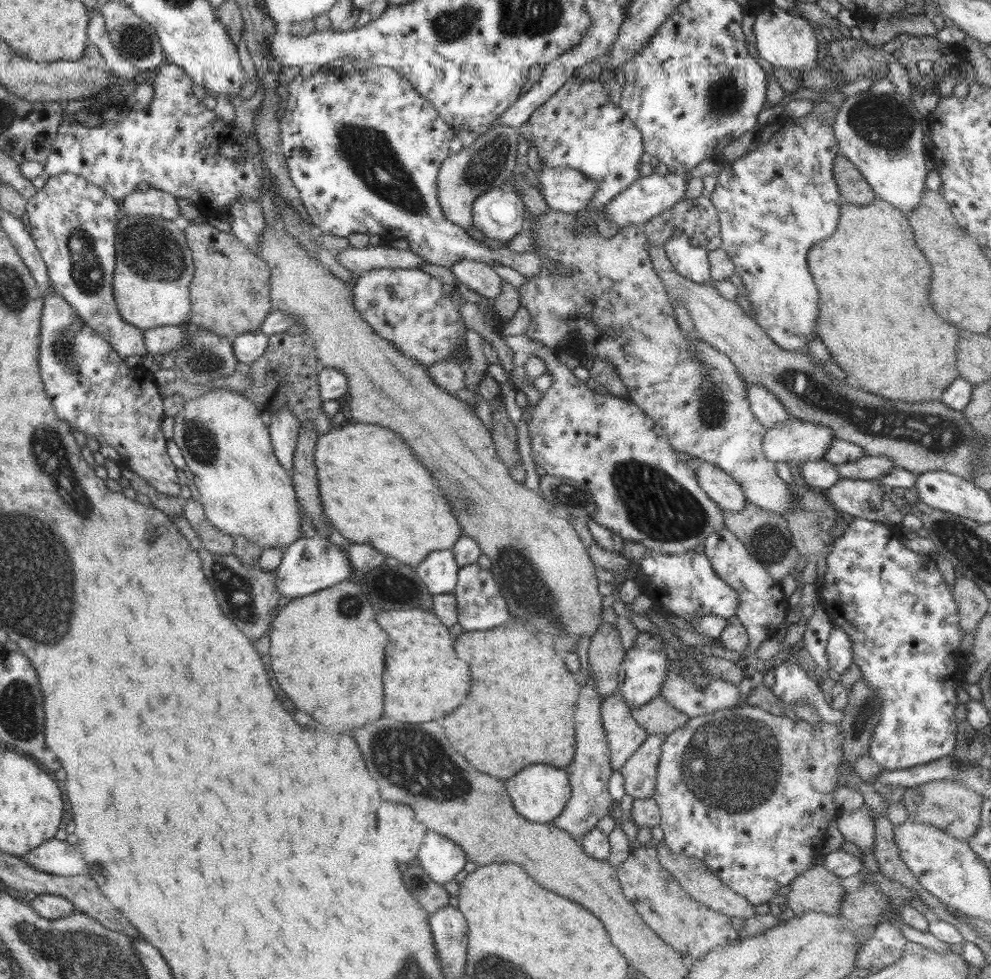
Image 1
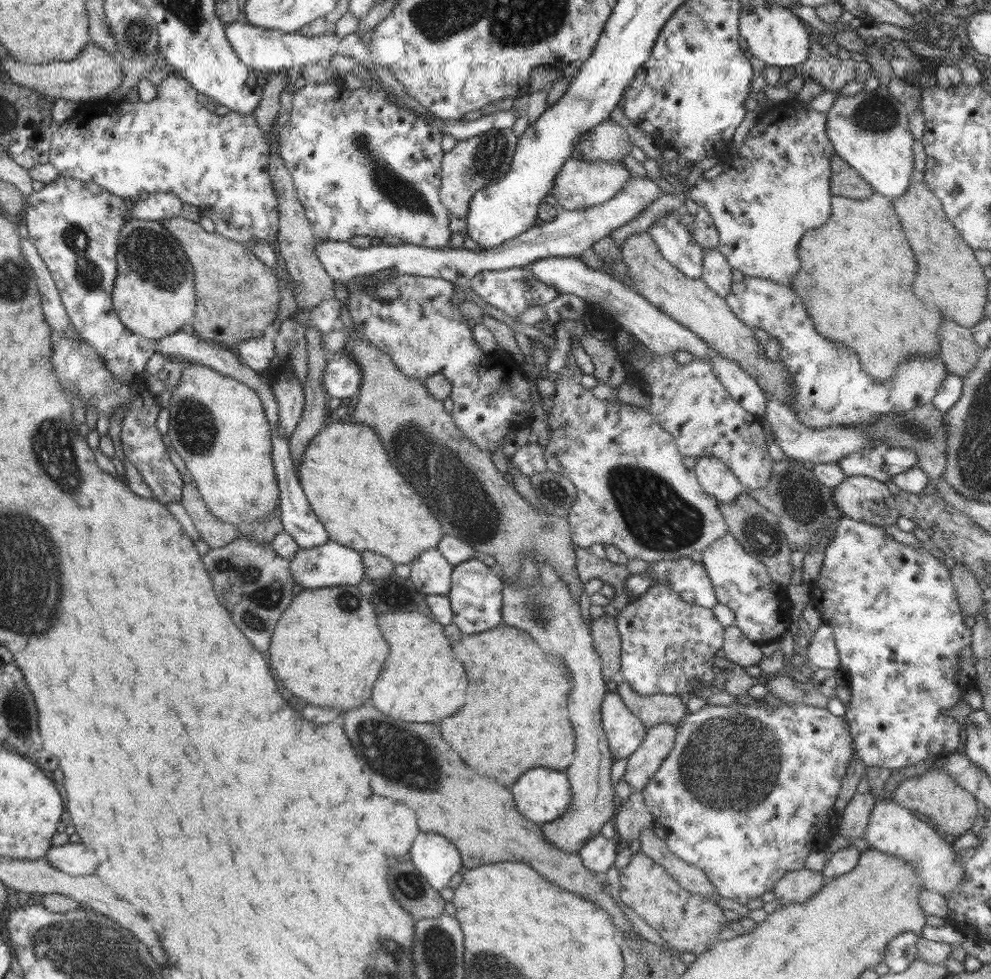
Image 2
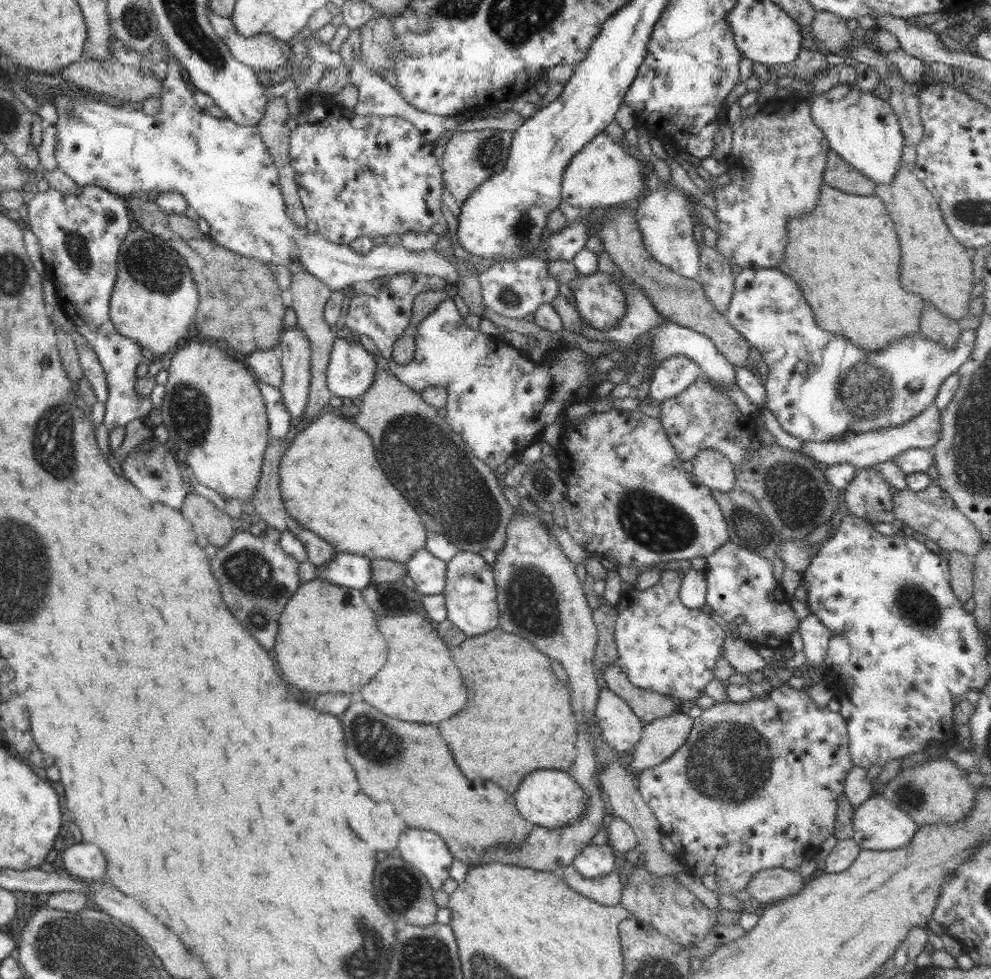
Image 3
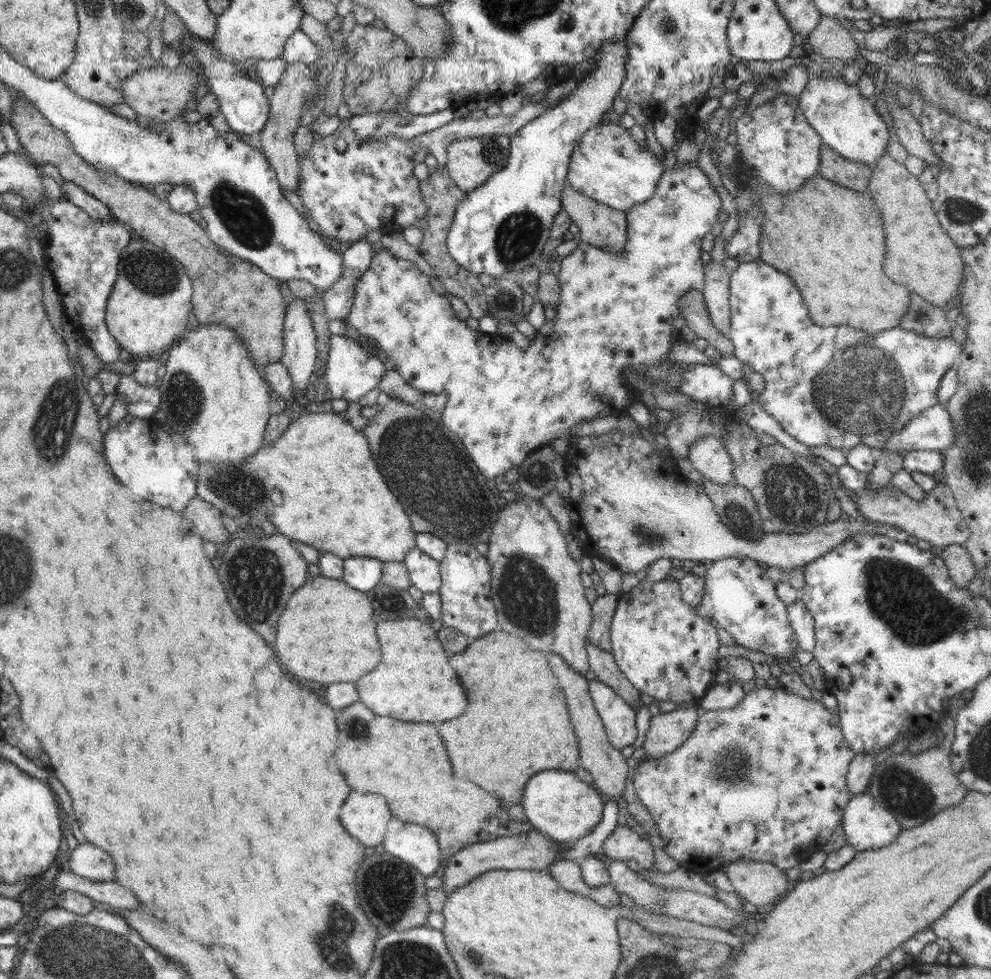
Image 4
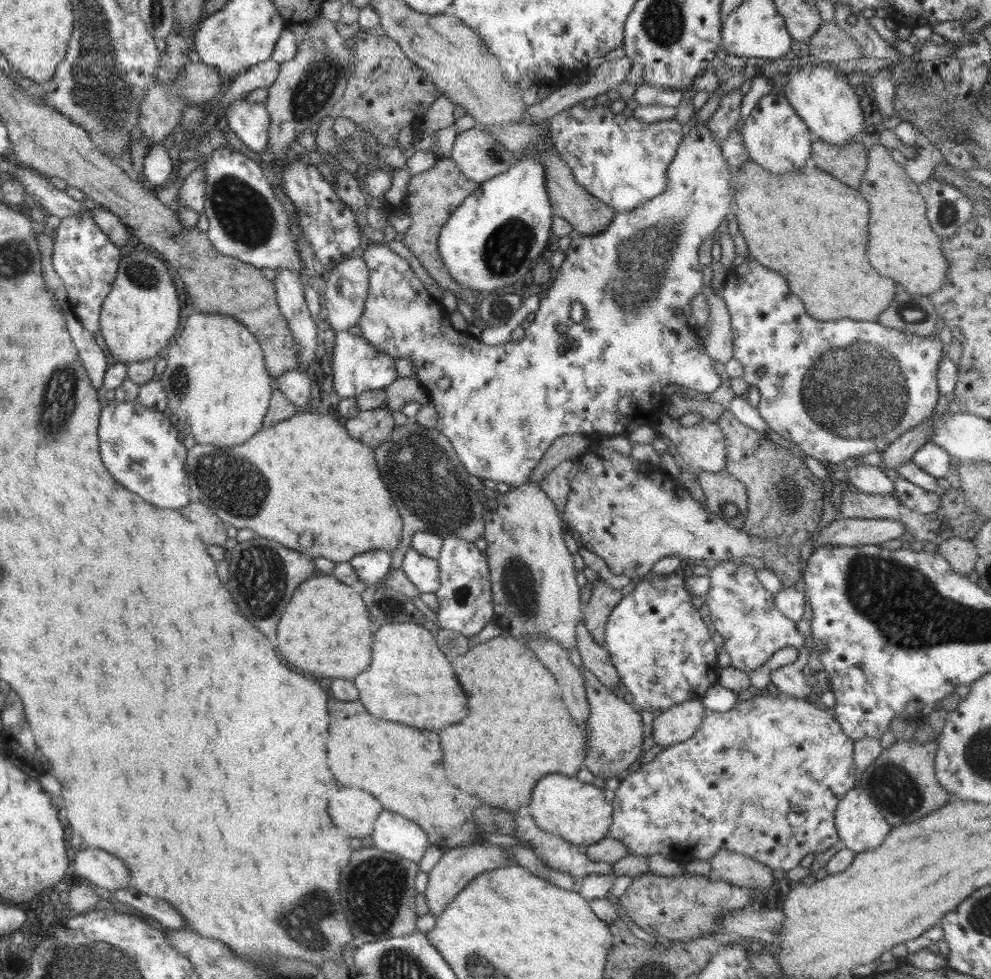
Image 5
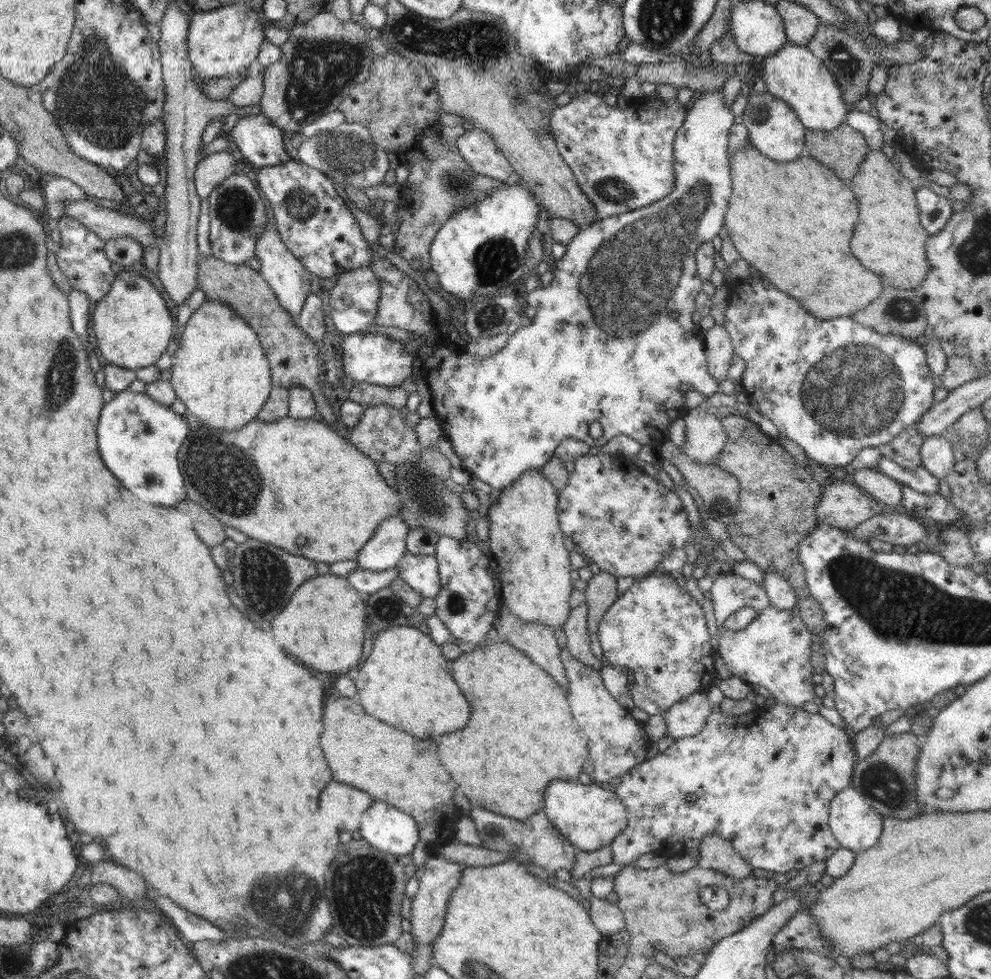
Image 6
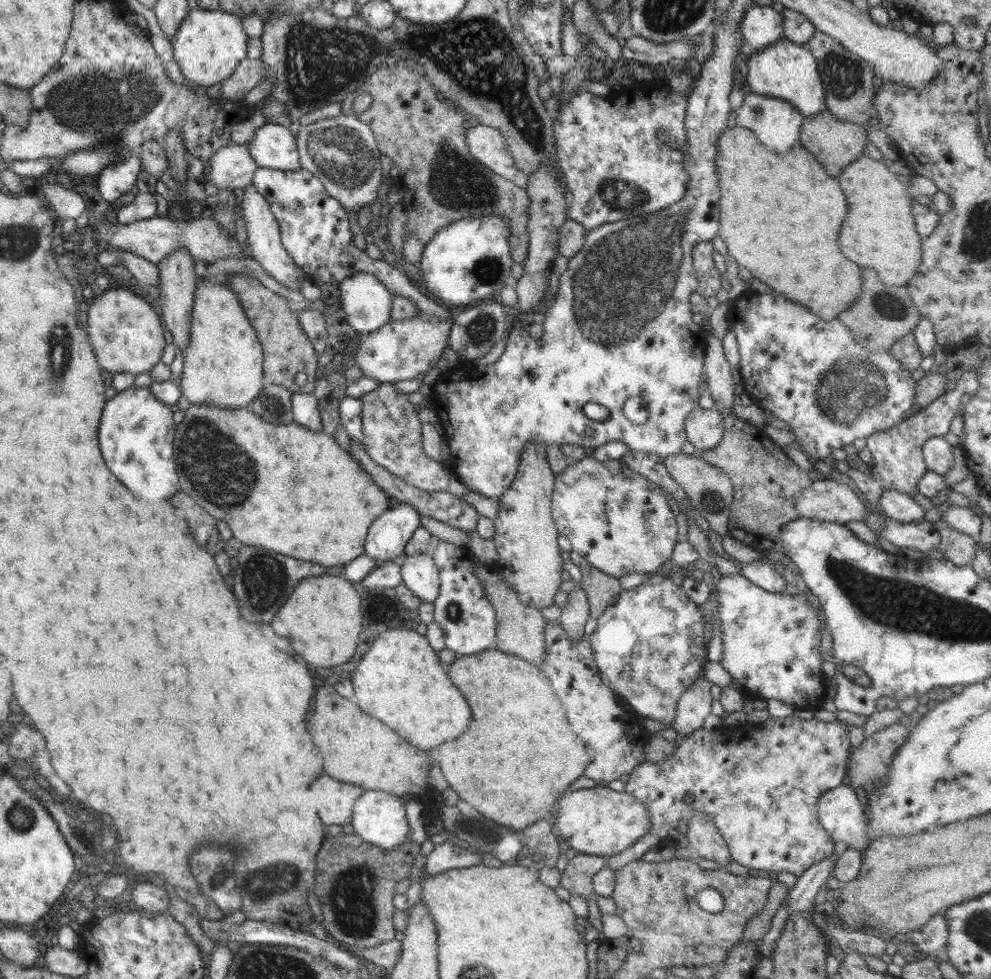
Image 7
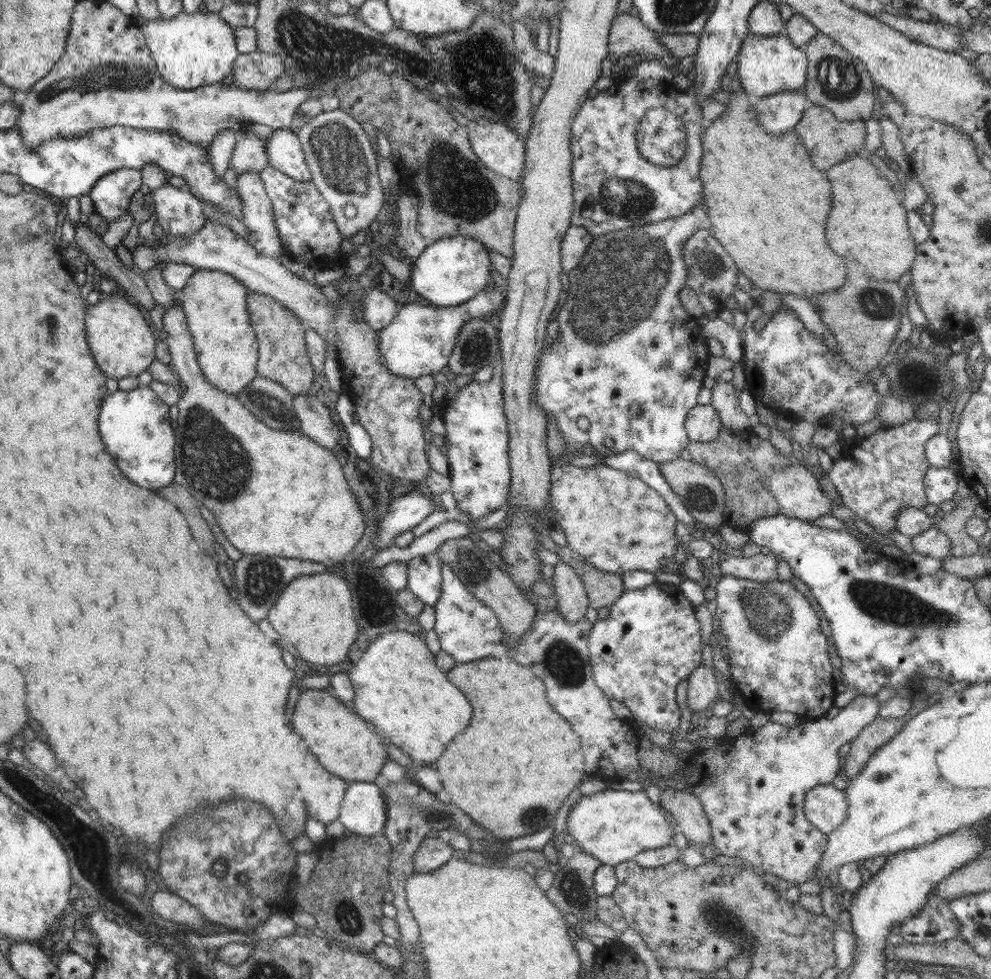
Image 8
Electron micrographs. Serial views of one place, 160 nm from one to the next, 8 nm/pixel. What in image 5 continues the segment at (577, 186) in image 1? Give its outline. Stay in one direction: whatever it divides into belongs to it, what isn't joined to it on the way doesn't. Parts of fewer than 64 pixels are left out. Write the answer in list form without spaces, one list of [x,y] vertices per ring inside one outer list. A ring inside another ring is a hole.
[[[581,104],[571,106],[546,120],[546,125],[555,153],[571,168],[578,186],[607,204],[615,213],[640,207],[665,191],[668,167],[683,137],[682,125],[675,118],[646,124],[636,117],[614,113],[603,105],[587,109]]]

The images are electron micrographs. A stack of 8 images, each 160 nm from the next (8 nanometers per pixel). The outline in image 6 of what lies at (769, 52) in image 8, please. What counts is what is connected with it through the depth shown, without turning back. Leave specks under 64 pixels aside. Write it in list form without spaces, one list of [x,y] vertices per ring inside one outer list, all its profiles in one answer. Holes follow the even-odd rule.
[[[788,41],[778,52],[768,55],[757,70],[768,88],[767,92],[789,104],[805,127],[830,132],[845,123],[850,108],[844,102],[836,76],[806,47]]]

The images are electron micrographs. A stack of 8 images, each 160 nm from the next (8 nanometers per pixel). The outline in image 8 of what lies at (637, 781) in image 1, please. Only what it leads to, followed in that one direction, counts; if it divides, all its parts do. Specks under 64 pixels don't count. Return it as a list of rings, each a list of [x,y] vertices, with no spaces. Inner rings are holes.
[[[706,665],[695,668],[688,678],[687,703],[693,713],[705,714],[706,708],[714,703],[718,696],[716,675]]]

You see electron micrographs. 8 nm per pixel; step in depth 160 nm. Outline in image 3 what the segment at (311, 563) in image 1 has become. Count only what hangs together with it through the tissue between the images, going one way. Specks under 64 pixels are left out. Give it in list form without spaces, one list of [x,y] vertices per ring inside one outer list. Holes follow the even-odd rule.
[[[336,552],[325,568],[318,572],[318,579],[362,591],[373,582],[371,559],[354,553]]]

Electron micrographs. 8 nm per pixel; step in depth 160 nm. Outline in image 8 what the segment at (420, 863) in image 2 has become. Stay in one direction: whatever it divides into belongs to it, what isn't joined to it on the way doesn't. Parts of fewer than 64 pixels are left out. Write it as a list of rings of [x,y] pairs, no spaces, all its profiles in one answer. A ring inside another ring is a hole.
[[[349,781],[340,805],[339,820],[357,835],[371,837],[384,832],[387,806],[385,796],[372,781]]]

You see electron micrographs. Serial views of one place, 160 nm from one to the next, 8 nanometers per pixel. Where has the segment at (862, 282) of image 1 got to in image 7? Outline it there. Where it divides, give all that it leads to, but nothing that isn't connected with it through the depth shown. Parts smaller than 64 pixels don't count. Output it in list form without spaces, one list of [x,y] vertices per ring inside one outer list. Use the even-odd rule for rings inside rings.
[[[740,125],[733,127],[726,127],[725,131],[720,133],[718,137],[718,152],[716,153],[715,165],[718,173],[718,187],[721,192],[719,200],[720,216],[719,216],[719,235],[726,243],[728,252],[732,255],[740,266],[744,266],[756,276],[764,276],[758,278],[760,282],[764,282],[776,293],[784,295],[788,300],[796,301],[802,306],[810,309],[816,316],[822,320],[828,321],[832,318],[837,318],[843,310],[850,308],[850,305],[859,297],[858,292],[862,292],[862,274],[860,274],[860,266],[856,266],[854,262],[850,262],[846,256],[842,256],[842,252],[838,250],[838,232],[842,226],[842,220],[848,212],[844,194],[840,190],[840,184],[826,174],[823,166],[817,161],[817,158],[807,151],[802,144],[798,143],[792,147],[788,152],[777,153],[767,149],[759,140],[759,138],[749,128],[744,128]]]

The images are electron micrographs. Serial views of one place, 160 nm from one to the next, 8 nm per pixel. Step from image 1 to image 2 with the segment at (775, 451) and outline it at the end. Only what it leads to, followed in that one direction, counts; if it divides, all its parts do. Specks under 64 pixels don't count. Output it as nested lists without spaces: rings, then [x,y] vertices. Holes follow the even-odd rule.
[[[767,393],[766,399],[768,399],[768,414],[766,414],[766,418],[763,421],[772,426],[772,444],[781,449],[784,458],[788,457],[789,459],[812,465],[838,463],[842,459],[846,459],[846,456],[850,455],[850,453],[873,448],[870,438],[866,440],[867,434],[854,427],[829,426],[828,428],[810,428],[800,423],[796,419],[796,415],[782,402],[778,402]]]

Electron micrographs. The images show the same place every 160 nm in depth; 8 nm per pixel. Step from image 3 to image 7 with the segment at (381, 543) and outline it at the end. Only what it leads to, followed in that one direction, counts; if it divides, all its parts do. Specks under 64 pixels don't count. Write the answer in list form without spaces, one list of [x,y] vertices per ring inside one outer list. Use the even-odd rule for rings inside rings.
[[[193,404],[184,410],[184,418],[177,426],[174,436],[174,462],[176,462],[176,472],[178,472],[178,480],[180,480],[180,490],[190,494],[206,512],[210,512],[210,516],[218,518],[218,520],[228,520],[230,530],[234,534],[236,540],[240,540],[242,544],[248,546],[262,546],[266,550],[274,550],[278,554],[286,554],[286,556],[294,556],[294,558],[302,558],[322,566],[338,566],[348,564],[357,556],[365,552],[365,538],[367,530],[376,518],[380,517],[386,510],[390,510],[390,496],[378,486],[373,478],[366,474],[366,471],[360,467],[358,461],[348,455],[333,436],[325,431],[314,432],[297,423],[274,425],[266,422],[260,416],[254,415],[247,408],[240,410],[220,410],[214,406],[196,406]]]

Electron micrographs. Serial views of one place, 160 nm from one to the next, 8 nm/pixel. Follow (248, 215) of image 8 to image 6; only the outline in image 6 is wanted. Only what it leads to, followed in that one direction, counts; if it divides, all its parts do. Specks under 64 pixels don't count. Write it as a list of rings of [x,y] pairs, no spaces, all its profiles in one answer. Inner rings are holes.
[[[268,223],[263,233],[257,238],[255,257],[260,261],[259,273],[274,291],[279,303],[291,317],[296,316],[302,310],[304,301],[311,292],[311,274],[305,269],[303,262],[286,248],[279,237],[277,228],[272,223]]]

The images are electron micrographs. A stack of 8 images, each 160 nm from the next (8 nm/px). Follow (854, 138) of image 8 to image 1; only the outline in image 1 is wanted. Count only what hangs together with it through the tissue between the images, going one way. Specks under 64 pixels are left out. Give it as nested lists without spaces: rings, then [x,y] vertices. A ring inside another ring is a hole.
[[[838,154],[834,157],[833,176],[846,202],[867,205],[878,199],[872,187],[862,177],[862,173],[845,156]]]

